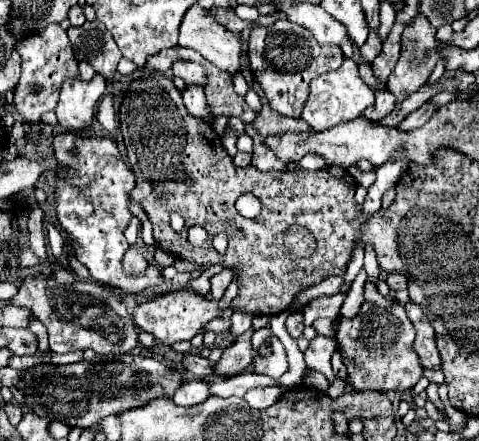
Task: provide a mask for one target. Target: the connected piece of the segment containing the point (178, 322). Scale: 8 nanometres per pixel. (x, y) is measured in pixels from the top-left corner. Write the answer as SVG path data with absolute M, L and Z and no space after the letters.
M179 288L179 290L171 290L163 296L155 296L153 300L137 306L133 312L133 322L143 332L153 334L159 342L169 346L169 344L179 342L179 340L191 340L195 334L203 332L205 326L213 318L219 318L219 316L221 316L221 310L217 306L217 300L201 296L189 288Z

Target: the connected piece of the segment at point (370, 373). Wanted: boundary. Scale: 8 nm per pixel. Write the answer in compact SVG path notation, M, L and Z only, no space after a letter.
M373 282L365 284L365 302L359 316L353 320L339 318L337 338L343 362L349 370L349 382L357 390L409 390L423 376L417 354L413 354L415 330L405 308L393 298L389 300L389 296L383 298Z

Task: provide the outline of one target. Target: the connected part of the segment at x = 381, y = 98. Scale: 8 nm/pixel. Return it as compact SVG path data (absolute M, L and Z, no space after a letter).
M377 90L375 92L375 104L369 106L369 110L363 112L363 116L367 116L373 122L383 120L391 110L395 108L395 96L389 90Z

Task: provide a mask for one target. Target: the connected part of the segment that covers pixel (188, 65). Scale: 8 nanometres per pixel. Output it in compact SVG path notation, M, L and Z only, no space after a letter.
M177 60L173 62L171 70L175 76L181 76L189 84L205 84L205 68L201 64L189 60Z

